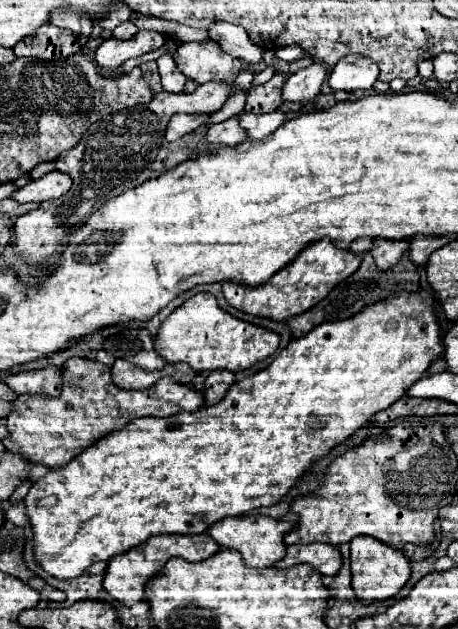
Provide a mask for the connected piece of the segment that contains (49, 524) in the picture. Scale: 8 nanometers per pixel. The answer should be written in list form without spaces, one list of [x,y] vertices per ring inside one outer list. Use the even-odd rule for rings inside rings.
[[[424,290],[416,292],[414,296],[394,296],[394,300],[390,300],[390,304],[378,304],[378,308],[368,308],[366,312],[360,312],[358,316],[320,324],[314,330],[310,330],[306,336],[292,340],[272,360],[272,364],[268,368],[258,370],[258,372],[246,376],[240,382],[234,382],[230,386],[230,390],[226,392],[226,396],[214,406],[202,406],[196,412],[180,412],[180,414],[168,416],[168,418],[146,416],[146,418],[132,420],[122,430],[110,432],[110,434],[102,436],[102,440],[96,440],[92,446],[88,446],[82,454],[72,458],[62,468],[48,470],[46,476],[42,476],[38,482],[32,484],[30,492],[24,498],[24,506],[26,506],[28,522],[34,530],[36,564],[42,570],[46,570],[50,576],[56,576],[58,580],[72,580],[78,574],[82,574],[90,564],[100,562],[100,560],[110,560],[118,552],[130,550],[130,548],[146,542],[150,536],[156,536],[156,534],[202,534],[216,520],[222,520],[222,518],[228,518],[228,516],[242,516],[242,514],[246,514],[254,508],[276,504],[294,486],[294,482],[302,476],[302,472],[316,458],[324,456],[332,446],[340,444],[350,434],[354,434],[358,428],[368,424],[372,414],[392,406],[398,398],[402,398],[406,394],[406,388],[410,388],[410,384],[414,384],[416,380],[420,380],[424,376],[426,368],[430,366],[430,362],[440,352],[442,352],[440,326],[438,326],[436,314],[434,314],[432,296],[430,296],[430,302],[428,302],[428,294]]]

